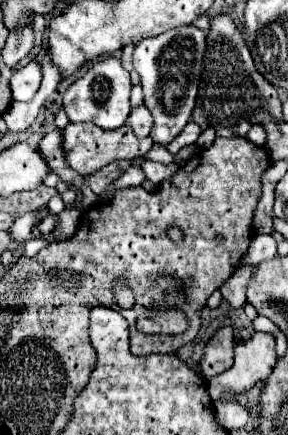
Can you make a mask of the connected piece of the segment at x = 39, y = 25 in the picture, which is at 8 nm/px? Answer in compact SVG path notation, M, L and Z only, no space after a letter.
M43 16L34 18L33 32L35 32L35 48L31 50L31 54L35 58L43 50L43 32L45 32L45 18Z

